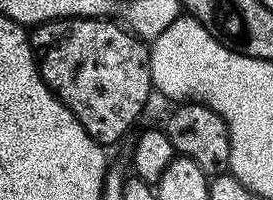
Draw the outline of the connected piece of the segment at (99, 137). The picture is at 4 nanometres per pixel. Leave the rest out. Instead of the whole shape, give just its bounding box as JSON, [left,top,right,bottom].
[31,17,155,145]

